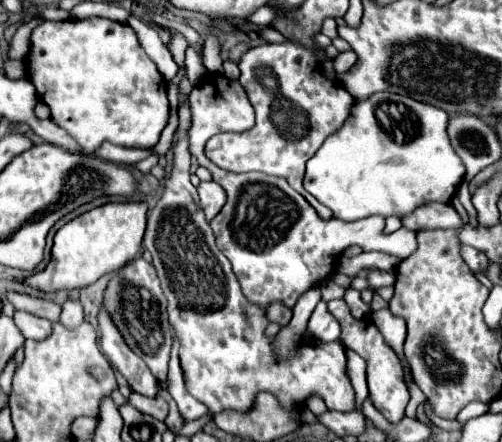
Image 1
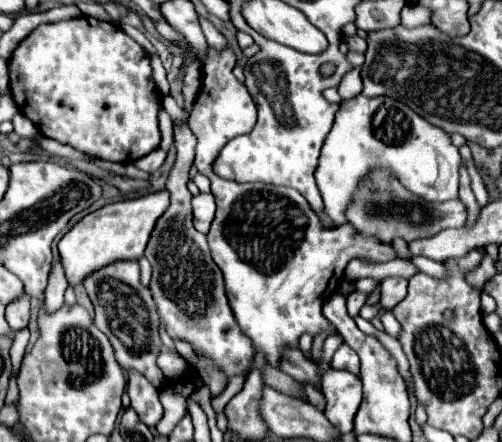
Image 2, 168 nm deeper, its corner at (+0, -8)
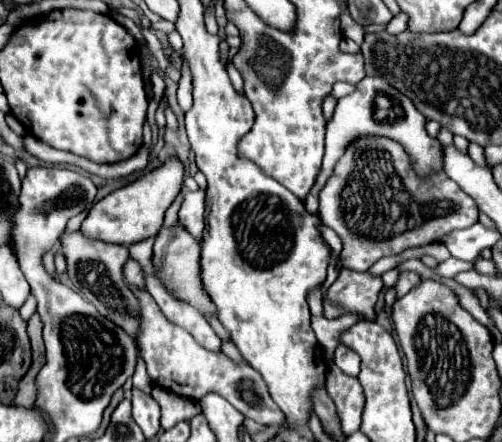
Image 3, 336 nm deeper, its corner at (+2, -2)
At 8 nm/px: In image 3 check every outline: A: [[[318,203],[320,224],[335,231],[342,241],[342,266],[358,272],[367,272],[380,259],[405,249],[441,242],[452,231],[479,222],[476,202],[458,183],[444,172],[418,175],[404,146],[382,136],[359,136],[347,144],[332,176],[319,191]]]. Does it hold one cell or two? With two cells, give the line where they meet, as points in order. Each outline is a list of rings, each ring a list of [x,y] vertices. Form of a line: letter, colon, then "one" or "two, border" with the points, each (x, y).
A: one

